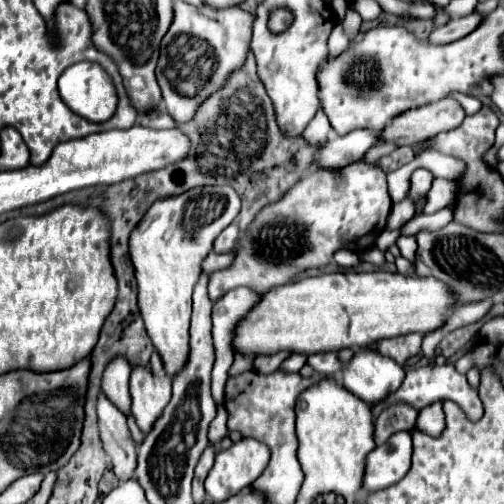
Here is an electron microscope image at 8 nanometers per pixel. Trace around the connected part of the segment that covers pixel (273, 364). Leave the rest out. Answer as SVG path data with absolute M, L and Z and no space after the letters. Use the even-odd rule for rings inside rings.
M282 353L282 355L258 355L258 359L254 359L254 369L268 375L268 373L274 373L282 361L290 357L290 353Z

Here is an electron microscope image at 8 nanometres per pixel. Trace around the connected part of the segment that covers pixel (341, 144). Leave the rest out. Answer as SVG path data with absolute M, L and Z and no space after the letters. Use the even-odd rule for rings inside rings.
M354 129L348 135L328 141L320 149L314 165L318 169L334 169L334 167L346 167L350 163L358 163L364 159L366 151L376 143L380 143L378 131Z

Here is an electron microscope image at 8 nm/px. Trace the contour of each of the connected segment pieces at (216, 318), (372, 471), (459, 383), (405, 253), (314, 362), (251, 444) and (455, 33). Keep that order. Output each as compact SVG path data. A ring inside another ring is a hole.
M238 287L214 303L212 335L216 347L216 363L212 369L212 399L218 407L224 405L224 385L228 381L228 371L234 359L234 327L238 327L240 319L244 319L248 311L260 303L260 299L262 295L250 291L250 287Z
M408 431L394 433L388 443L376 447L366 459L364 487L370 491L386 489L398 483L410 469L412 437Z
M450 364L438 367L437 365L428 365L428 367L420 367L420 369L410 369L410 371L406 371L406 377L404 377L404 383L400 385L400 389L398 389L396 393L392 393L392 395L386 399L384 405L374 407L372 414L374 417L378 417L382 409L386 409L388 405L398 403L398 401L406 401L406 403L410 403L412 407L422 409L422 407L426 407L426 405L430 405L430 403L434 403L434 401L446 399L451 399L460 405L464 413L468 415L470 421L478 421L484 414L483 404L479 398L478 391L469 385L465 375L458 373Z
M401 236L400 239L396 241L396 245L398 249L400 249L402 257L406 257L408 261L414 261L414 253L416 253L418 247L415 236Z
M334 351L330 353L314 353L308 357L308 363L314 367L318 375L336 375L342 371L342 363Z
M242 439L230 449L216 453L214 467L206 477L206 493L210 501L220 503L242 491L262 475L270 459L270 449L256 439Z
M476 11L470 13L470 15L466 15L466 17L454 17L444 27L438 27L436 31L432 31L430 43L438 43L440 45L440 43L458 41L458 39L466 37L468 33L472 33L480 25L482 19L484 17L480 13L476 13Z

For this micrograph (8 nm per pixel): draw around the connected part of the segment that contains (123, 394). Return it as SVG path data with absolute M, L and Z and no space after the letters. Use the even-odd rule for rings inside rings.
M114 357L102 377L102 391L104 395L114 403L114 407L118 407L118 411L122 411L126 417L132 415L130 411L130 365L124 357Z

